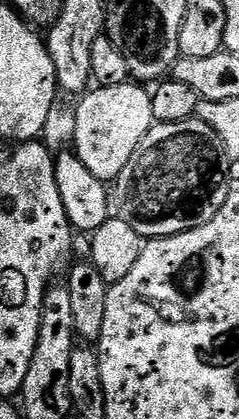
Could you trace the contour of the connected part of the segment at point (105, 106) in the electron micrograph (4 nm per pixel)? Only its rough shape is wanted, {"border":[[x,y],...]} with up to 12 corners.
{"border":[[133,81],[76,104],[75,154],[116,181],[153,128],[153,97]]}

